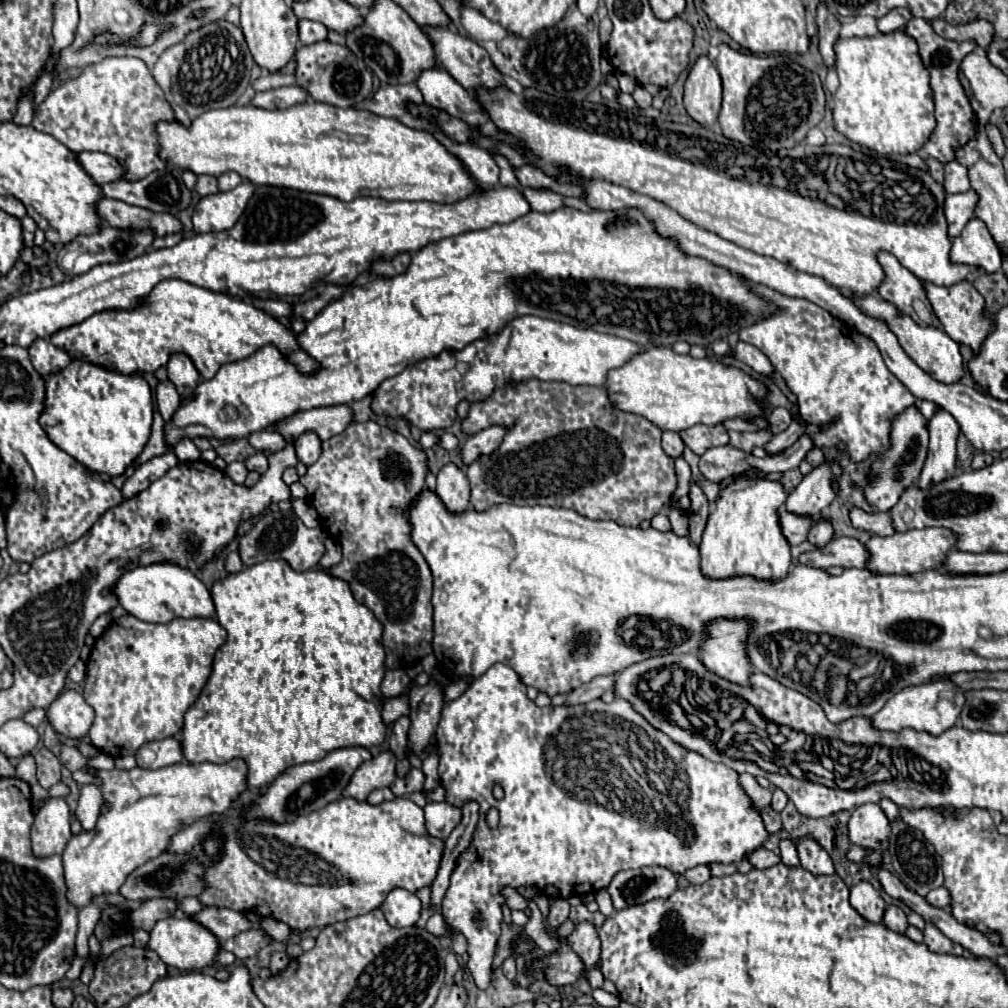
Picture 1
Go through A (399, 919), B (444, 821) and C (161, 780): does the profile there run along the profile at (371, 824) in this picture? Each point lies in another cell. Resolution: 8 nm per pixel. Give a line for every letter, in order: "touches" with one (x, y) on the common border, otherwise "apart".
A: touches (396, 888)
B: touches (427, 830)
C: touches (192, 824)

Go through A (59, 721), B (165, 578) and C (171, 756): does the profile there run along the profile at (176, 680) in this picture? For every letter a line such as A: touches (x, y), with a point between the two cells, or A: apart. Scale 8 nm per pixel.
A: touches (93, 711)
B: touches (169, 620)
C: touches (156, 740)

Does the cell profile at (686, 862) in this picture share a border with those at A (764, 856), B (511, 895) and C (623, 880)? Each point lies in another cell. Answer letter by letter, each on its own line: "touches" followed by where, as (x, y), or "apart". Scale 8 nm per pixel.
A: touches (752, 851)
B: touches (504, 887)
C: touches (639, 868)

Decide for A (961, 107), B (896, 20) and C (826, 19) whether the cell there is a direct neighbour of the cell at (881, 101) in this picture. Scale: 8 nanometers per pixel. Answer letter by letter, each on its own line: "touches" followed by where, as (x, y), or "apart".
A: touches (920, 56)
B: touches (892, 31)
C: touches (834, 51)

